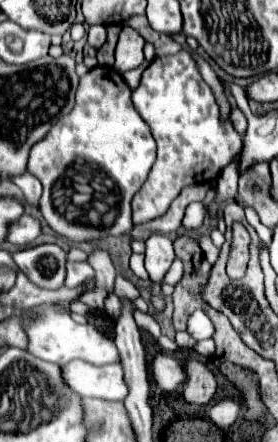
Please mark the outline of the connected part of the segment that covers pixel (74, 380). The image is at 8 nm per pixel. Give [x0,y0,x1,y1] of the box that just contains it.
[63,360,129,402]

